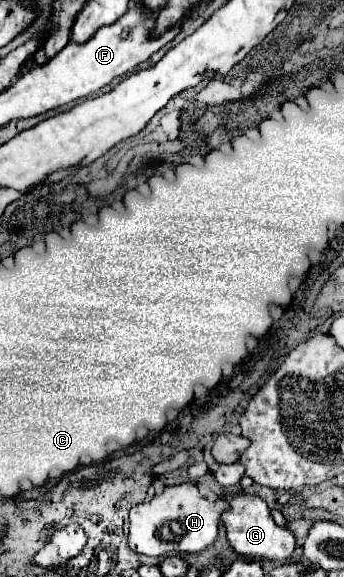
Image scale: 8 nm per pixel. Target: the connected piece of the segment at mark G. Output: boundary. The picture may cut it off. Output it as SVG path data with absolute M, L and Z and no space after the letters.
M240 492L240 494L224 494L222 498L230 504L230 508L222 514L222 524L226 526L230 546L238 554L252 558L252 560L256 558L288 560L288 556L294 552L294 536L288 528L280 528L274 524L270 510L260 496Z

